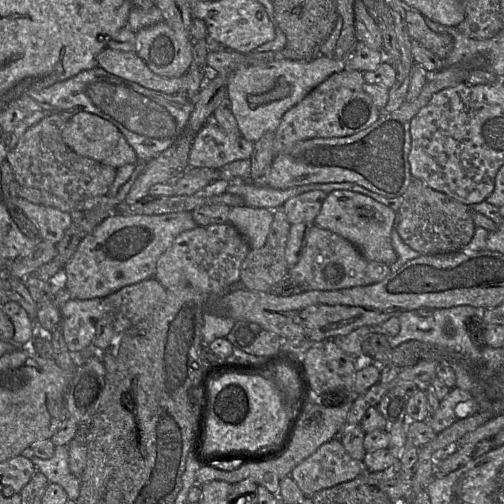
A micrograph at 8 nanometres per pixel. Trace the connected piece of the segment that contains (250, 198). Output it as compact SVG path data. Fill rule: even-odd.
M231 181L227 187L227 193L240 196L246 205L274 211L283 207L288 199L311 190L321 190L328 194L334 190L353 191L353 189L351 182L307 184L288 189L274 189L268 186L258 186L248 181Z

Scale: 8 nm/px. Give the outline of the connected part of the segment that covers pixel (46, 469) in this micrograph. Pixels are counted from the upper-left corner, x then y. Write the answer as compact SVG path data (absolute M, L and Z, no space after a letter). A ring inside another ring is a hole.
M68 445L55 446L54 455L50 459L43 460L35 456L30 459L36 470L43 473L49 483L60 485L67 493L68 499L74 502L77 500L80 480L70 471Z

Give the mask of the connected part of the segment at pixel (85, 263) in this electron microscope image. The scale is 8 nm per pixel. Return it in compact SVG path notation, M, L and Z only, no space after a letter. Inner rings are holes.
M191 212L113 214L84 236L62 269L62 283L72 299L105 298L121 288L155 277L159 257L182 232L199 226Z

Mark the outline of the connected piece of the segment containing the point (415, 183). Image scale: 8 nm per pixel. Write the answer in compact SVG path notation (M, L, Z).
M413 176L401 198L402 204L397 211L400 217L397 231L413 250L422 255L434 255L467 249L477 228L471 216L471 206L430 188L423 180Z

